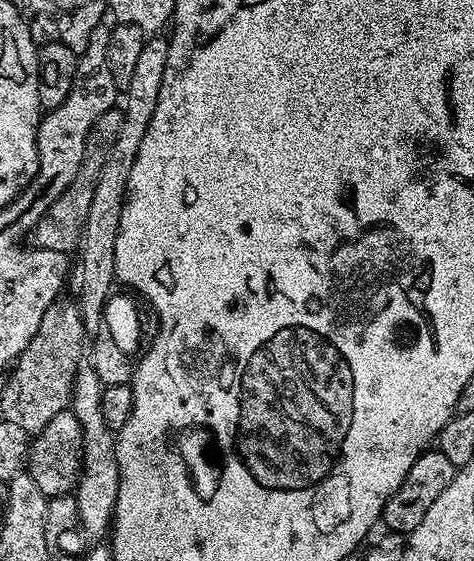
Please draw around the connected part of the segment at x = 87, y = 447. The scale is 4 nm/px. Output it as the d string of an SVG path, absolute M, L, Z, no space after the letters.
M77 364L76 378L72 384L72 400L70 408L78 415L78 423L84 428L82 447L84 448L84 464L80 467L80 481L74 490L78 505L79 532L89 537L89 542L96 543L100 537L109 532L112 524L112 512L118 499L120 486L120 468L116 458L116 433L106 423L106 415L102 415L102 395L104 384L98 379L95 364Z

